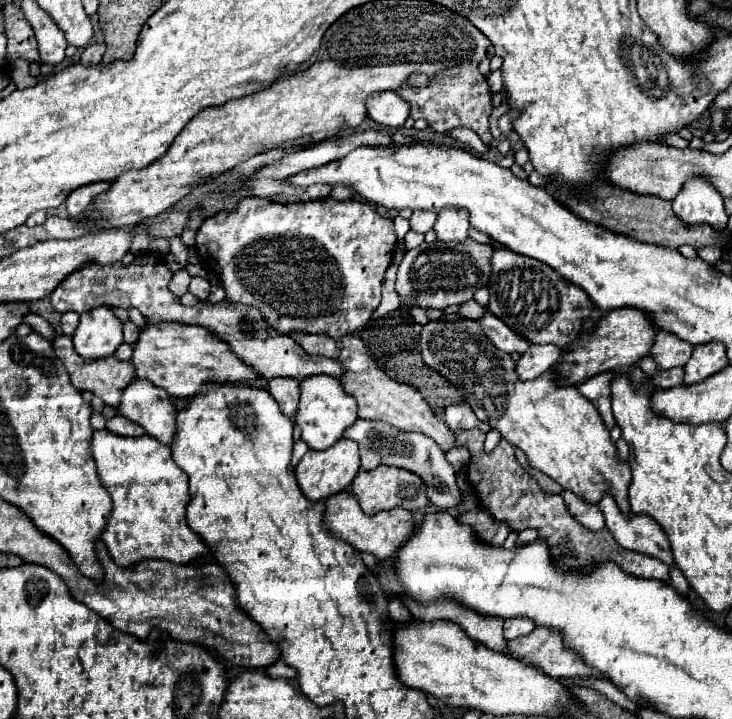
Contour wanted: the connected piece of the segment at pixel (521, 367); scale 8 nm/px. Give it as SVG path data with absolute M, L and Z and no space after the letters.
M540 345L540 347L530 347L526 353L520 355L520 359L516 361L516 373L520 381L530 381L540 377L542 373L546 373L560 357L558 347L548 345Z

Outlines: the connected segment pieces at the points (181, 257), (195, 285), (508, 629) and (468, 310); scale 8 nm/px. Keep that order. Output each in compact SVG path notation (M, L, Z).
M176 237L176 239L170 239L170 253L174 255L174 261L178 263L178 265L186 265L186 257L188 257L188 247L180 241L180 237Z
M192 277L188 291L190 291L194 297L198 297L200 301L204 301L204 299L208 297L208 293L210 293L210 283L208 283L206 279L202 279L202 277Z
M512 617L512 619L504 621L504 637L510 641L510 639L516 639L516 637L528 635L534 627L536 627L536 625L534 625L532 619L526 619L526 617Z
M474 299L462 303L460 309L458 309L458 315L460 315L460 317L466 317L466 319L476 319L476 317L480 317L482 313L484 313L484 307L478 305Z

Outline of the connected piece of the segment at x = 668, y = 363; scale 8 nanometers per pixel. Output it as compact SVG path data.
M658 331L658 333L660 335L656 335L654 345L648 351L648 355L656 361L656 367L672 369L672 367L686 365L694 347L690 343L684 343L682 339L676 339L674 335L670 335L666 331Z

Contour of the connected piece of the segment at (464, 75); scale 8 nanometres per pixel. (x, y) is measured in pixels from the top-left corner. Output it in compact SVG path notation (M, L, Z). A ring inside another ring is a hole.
M466 61L446 67L444 71L440 71L440 75L434 75L432 79L414 73L408 77L408 81L400 85L396 93L410 105L410 117L426 119L430 129L434 129L436 133L446 133L454 127L468 127L478 133L484 145L492 145L492 135L488 129L488 119L494 109L492 93L486 77L478 71L478 63Z

